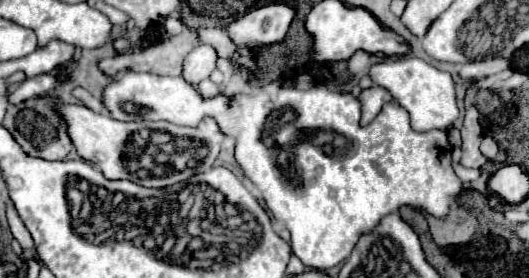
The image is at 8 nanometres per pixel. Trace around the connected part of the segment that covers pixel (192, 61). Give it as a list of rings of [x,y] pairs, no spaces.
[[[198,45],[194,51],[188,53],[186,61],[184,61],[184,69],[182,69],[182,77],[196,85],[202,79],[206,79],[214,69],[216,69],[216,61],[218,61],[218,53],[214,47],[210,45]]]

